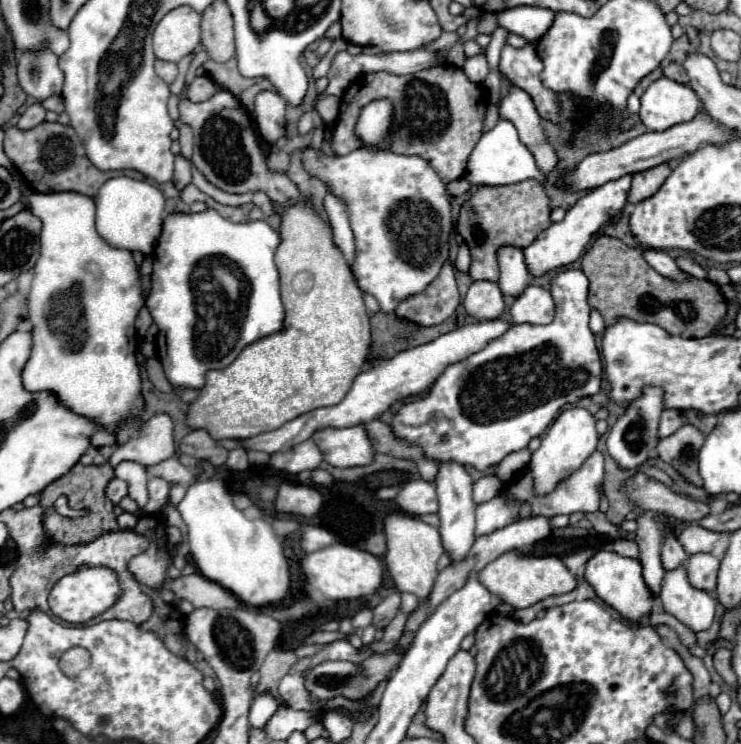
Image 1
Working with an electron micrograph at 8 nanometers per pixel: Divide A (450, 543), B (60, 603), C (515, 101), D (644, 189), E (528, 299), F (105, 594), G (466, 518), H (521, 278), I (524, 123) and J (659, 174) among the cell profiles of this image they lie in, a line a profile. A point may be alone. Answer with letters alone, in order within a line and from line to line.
A G
B F
C I
D J
E
H

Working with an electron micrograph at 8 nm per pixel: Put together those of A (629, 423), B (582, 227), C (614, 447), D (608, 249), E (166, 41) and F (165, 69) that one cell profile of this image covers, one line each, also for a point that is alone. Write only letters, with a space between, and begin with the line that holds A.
A C
B
D
E
F

